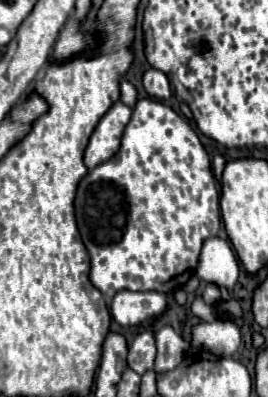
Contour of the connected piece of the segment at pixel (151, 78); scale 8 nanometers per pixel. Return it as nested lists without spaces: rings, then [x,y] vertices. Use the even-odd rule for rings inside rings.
[[[148,69],[142,77],[142,83],[144,83],[144,89],[150,97],[156,97],[156,99],[168,99],[172,95],[170,91],[170,83],[168,83],[168,77],[158,71],[158,69]]]

